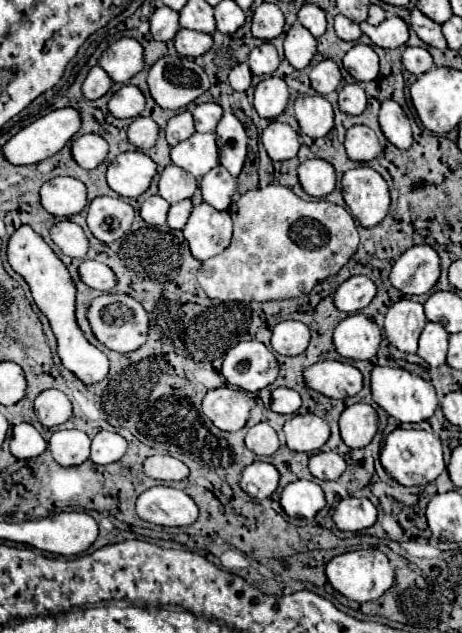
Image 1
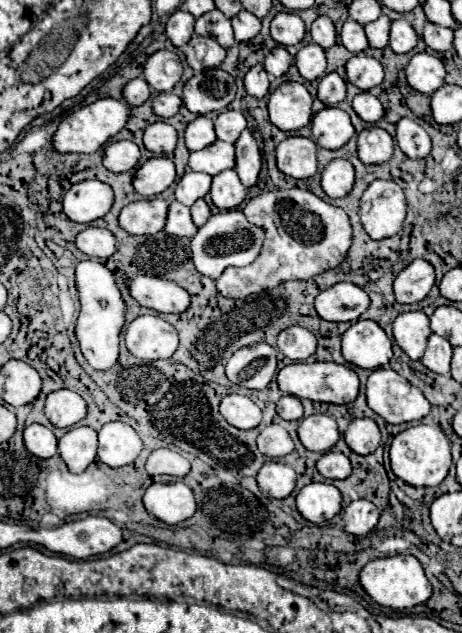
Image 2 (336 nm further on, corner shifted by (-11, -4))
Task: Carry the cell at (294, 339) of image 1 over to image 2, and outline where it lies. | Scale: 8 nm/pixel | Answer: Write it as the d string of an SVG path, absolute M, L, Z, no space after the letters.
M302 326L286 328L278 336L278 350L290 360L306 360L316 352L316 336Z

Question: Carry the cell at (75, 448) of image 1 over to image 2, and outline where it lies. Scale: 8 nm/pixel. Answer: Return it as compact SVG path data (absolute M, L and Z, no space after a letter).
M72 428L58 440L58 454L74 474L84 472L96 460L98 434L92 428Z

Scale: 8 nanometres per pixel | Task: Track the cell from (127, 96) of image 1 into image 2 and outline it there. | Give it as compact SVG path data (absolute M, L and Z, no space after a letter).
M162 92L152 100L152 110L160 118L170 118L170 116L174 116L178 112L180 104L182 104L182 100L178 96L174 96L170 92Z

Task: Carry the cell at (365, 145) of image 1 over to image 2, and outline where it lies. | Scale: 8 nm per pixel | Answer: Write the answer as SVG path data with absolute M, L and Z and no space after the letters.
M378 126L362 130L358 136L358 158L364 164L388 162L392 158L392 148L394 148L392 136Z

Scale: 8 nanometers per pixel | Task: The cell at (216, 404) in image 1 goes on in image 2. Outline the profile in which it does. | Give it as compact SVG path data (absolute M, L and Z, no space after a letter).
M240 394L224 396L220 402L220 414L226 418L228 424L240 430L256 428L262 420L260 408L248 396L240 396Z

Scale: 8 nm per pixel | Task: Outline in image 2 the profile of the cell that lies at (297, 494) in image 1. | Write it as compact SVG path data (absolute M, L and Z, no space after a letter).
M314 482L304 486L296 496L296 508L304 520L312 524L324 524L336 516L342 508L342 494L336 486Z

